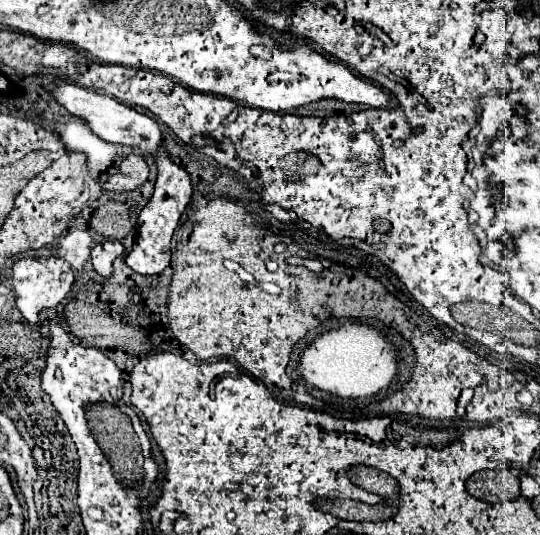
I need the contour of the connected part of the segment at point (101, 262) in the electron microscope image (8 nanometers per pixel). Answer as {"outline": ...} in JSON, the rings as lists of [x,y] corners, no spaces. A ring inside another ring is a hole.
{"outline":[[[118,241],[98,243],[98,245],[92,247],[92,265],[94,265],[94,269],[96,269],[102,277],[110,277],[112,271],[114,271],[112,261],[114,261],[118,255],[124,255],[122,243],[118,243]]]}

